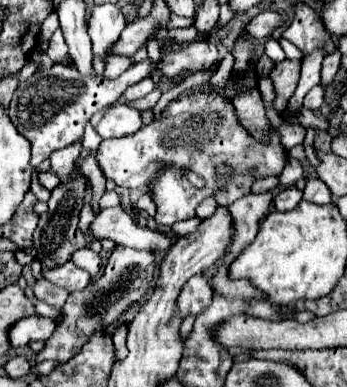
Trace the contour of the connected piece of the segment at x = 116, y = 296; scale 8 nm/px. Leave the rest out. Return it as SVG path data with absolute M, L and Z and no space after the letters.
M115 247L115 251L111 253L111 257L107 261L107 267L103 269L103 273L99 273L83 291L73 291L69 295L69 299L67 299L67 303L63 307L65 319L55 329L53 337L45 343L43 351L35 353L35 361L37 363L45 361L45 359L53 359L53 361L59 361L59 363L69 361L75 353L79 353L79 349L83 347L83 343L97 329L107 329L135 301L143 299L145 291L151 285L153 269L155 269L153 253L149 253L149 251L137 251L137 249L129 249L129 247Z

